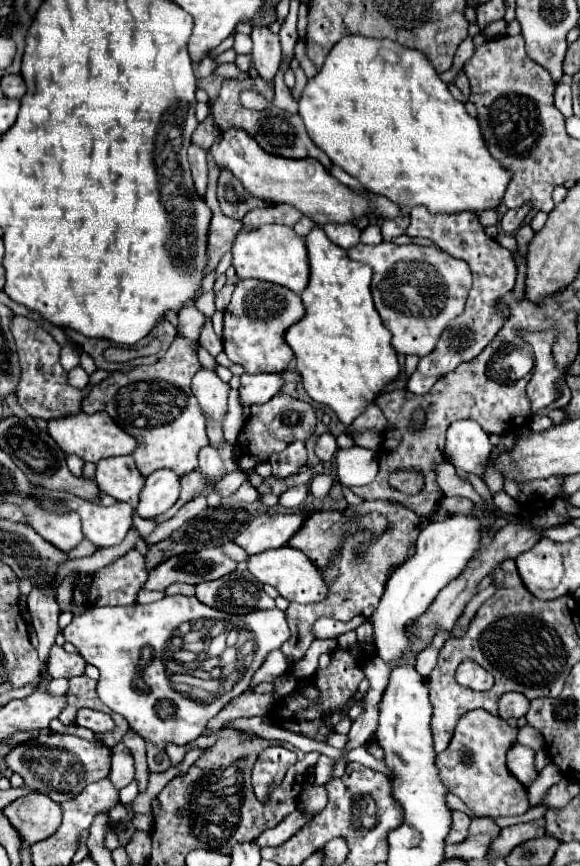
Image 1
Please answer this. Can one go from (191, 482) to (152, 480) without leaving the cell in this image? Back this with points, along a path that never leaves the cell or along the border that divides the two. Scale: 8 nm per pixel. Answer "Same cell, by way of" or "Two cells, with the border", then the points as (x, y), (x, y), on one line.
Two cells, with the border (155, 520), (156, 517), (159, 517), (160, 515), (166, 513), (166, 511), (168, 511), (177, 502), (177, 498), (179, 497), (180, 492), (179, 478)

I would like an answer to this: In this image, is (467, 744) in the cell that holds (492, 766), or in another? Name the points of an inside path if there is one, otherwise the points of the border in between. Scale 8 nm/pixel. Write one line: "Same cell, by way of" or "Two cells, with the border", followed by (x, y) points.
Same cell, by way of (494, 763)

